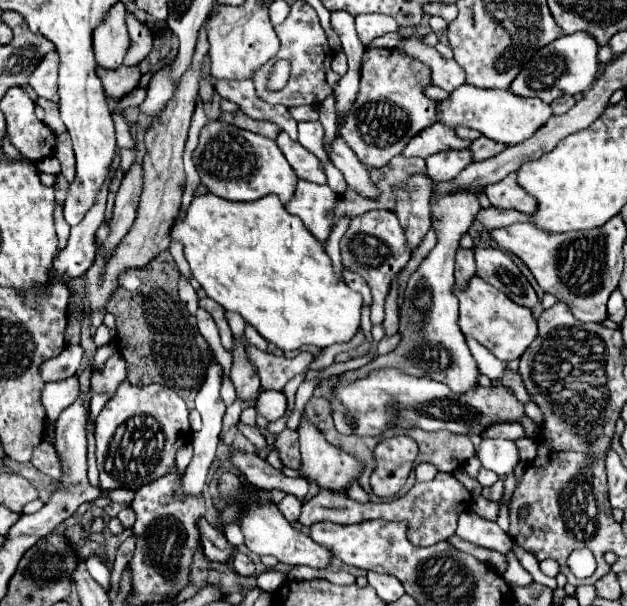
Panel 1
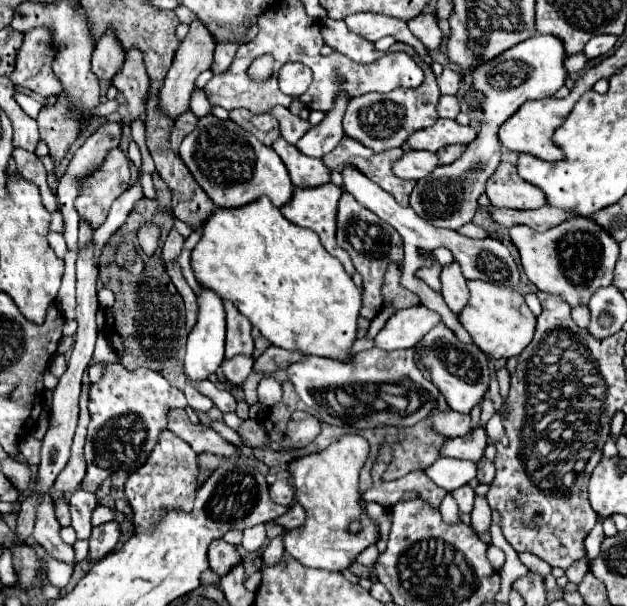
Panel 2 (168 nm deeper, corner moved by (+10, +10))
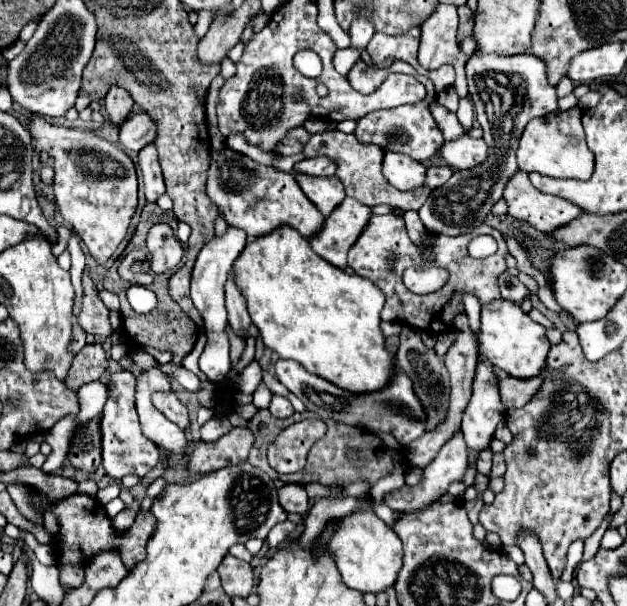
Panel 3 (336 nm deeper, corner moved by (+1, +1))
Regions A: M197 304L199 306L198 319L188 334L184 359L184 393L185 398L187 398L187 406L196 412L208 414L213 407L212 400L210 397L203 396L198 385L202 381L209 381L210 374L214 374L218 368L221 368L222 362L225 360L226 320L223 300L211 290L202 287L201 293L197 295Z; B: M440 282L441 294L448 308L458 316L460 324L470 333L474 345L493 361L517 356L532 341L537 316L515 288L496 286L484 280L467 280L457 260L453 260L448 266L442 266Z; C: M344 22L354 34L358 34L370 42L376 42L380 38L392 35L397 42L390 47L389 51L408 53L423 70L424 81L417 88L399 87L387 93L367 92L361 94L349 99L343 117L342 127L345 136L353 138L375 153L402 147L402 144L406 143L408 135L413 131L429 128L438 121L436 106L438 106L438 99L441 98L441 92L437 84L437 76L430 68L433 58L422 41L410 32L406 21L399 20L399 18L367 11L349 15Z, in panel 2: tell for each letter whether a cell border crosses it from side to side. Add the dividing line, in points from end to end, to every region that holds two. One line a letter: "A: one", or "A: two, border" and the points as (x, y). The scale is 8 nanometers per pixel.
A: one
B: two, border (467, 280), (468, 299), (459, 310), (458, 315)
C: two, border (397, 42), (408, 43), (429, 65)

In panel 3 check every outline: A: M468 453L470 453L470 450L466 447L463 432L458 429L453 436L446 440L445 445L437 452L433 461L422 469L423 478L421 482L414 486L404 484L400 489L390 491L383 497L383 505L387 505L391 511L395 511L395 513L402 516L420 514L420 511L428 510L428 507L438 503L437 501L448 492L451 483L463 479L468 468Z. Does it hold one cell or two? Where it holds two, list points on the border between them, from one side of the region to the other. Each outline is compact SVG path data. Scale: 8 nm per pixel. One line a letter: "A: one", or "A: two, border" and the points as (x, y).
A: one

